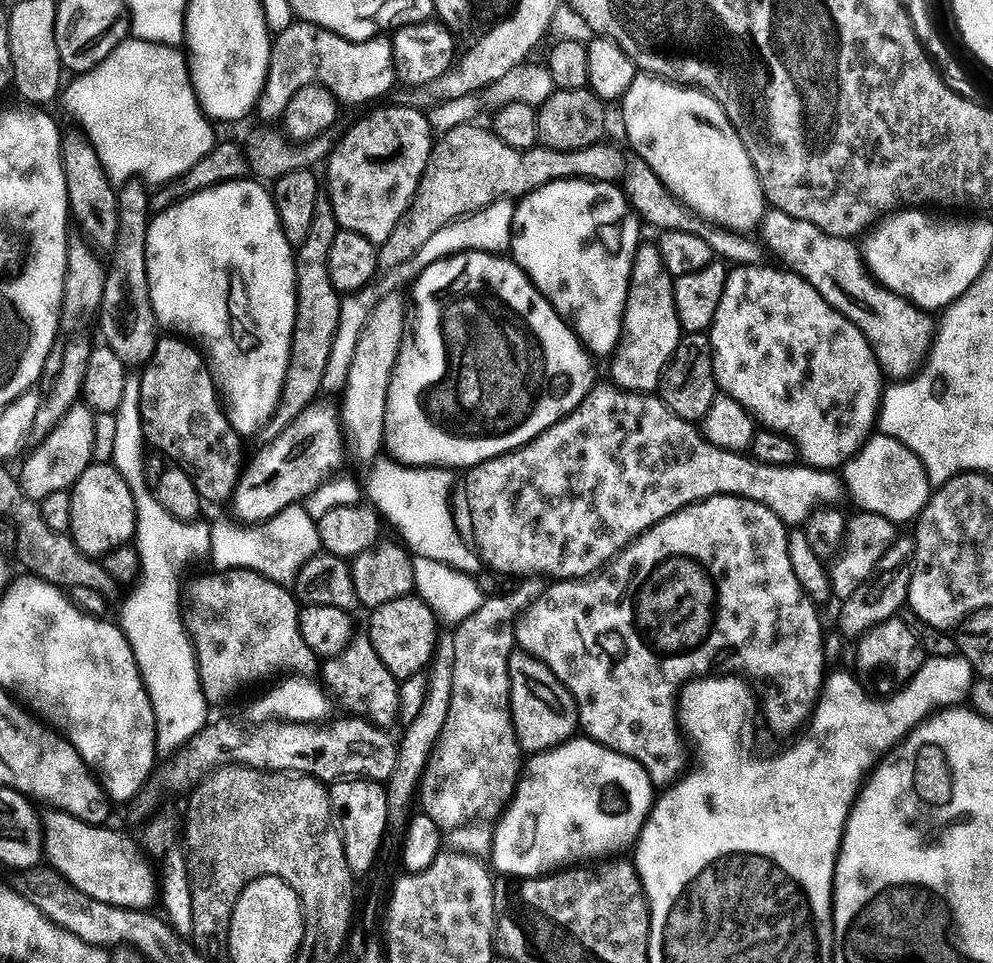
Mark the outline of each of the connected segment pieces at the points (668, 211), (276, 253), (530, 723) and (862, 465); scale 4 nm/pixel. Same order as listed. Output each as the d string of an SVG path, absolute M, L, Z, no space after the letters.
M639 158L635 159L634 162L635 170L623 173L622 187L633 211L647 225L649 223L660 232L673 232L678 229L684 233L697 234L698 238L703 238L710 244L713 255L734 266L748 267L752 264L760 264L763 261L762 254L764 255L764 250L758 242L757 245L750 241L752 239L741 233L728 232L724 228L709 224L707 220L701 219L695 213L689 212L679 201L675 200L675 197L665 188L657 175L649 170L647 163Z
M245 178L231 180L228 184L220 184L217 188L207 188L205 192L189 196L187 200L173 204L168 211L159 213L148 225L147 266L149 298L152 300L153 314L156 317L157 325L161 329L163 327L169 328L172 331L169 333L183 334L189 341L199 345L206 357L208 371L212 373L216 391L226 401L226 415L228 421L232 423L232 428L242 438L248 438L255 432L257 435L264 425L271 420L276 412L276 405L280 402L286 378L286 366L292 349L294 322L296 321L296 258L293 246L286 238L280 225L278 210L272 200L271 191L263 183L252 178Z
M523 650L513 651L508 662L508 677L512 683L512 725L525 753L551 752L577 735L580 715L574 698L544 661Z
M884 433L873 435L861 452L845 464L842 478L861 511L882 514L898 526L919 519L932 493L924 463L908 446Z

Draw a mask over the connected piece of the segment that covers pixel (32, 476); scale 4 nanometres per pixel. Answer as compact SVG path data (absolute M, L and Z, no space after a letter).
M73 406L59 422L56 423L56 429L53 430L46 438L46 442L42 442L37 448L31 449L28 461L24 464L24 469L18 472L20 488L26 495L37 502L45 500L50 494L58 494L66 492L76 487L78 478L82 478L82 474L94 462L92 451L96 448L96 420L93 410L87 406Z

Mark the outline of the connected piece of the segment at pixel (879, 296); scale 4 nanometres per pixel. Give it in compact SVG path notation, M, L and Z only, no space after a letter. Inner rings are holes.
M775 210L765 215L763 232L763 243L767 251L772 251L778 259L784 260L780 262L787 271L797 272L806 282L810 282L810 286L814 286L814 290L818 290L818 294L822 294L822 298L826 298L826 302L830 302L830 306L838 308L846 319L854 322L854 326L858 326L858 330L868 339L872 348L879 349L880 344L902 347L904 327L908 324L908 316L904 312L909 312L912 315L912 361L908 364L909 369L901 370L899 379L911 380L914 374L919 373L932 350L938 331L933 317L912 300L892 291L877 280L869 271L861 249L855 248L851 239L831 236L818 230L818 226L810 222L790 218L790 214ZM896 304L904 312L896 312Z

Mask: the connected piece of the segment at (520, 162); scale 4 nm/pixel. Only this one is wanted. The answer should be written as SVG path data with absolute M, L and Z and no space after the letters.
M471 122L459 125L457 128L447 129L441 135L444 137L441 140L439 137L435 141L412 204L401 217L396 229L390 234L390 238L386 238L386 242L379 245L379 267L381 269L400 268L403 264L411 265L418 250L422 250L422 246L426 246L426 242L430 242L430 238L434 238L438 230L442 230L447 224L452 224L456 220L471 216L474 212L481 212L483 208L490 207L497 200L523 198L559 180L594 180L598 184L613 184L621 177L622 158L614 149L607 148L607 143L601 142L592 148L583 148L573 152L563 152L543 146L535 146L526 150L514 149L496 135L491 127L479 128L478 125L479 123Z

